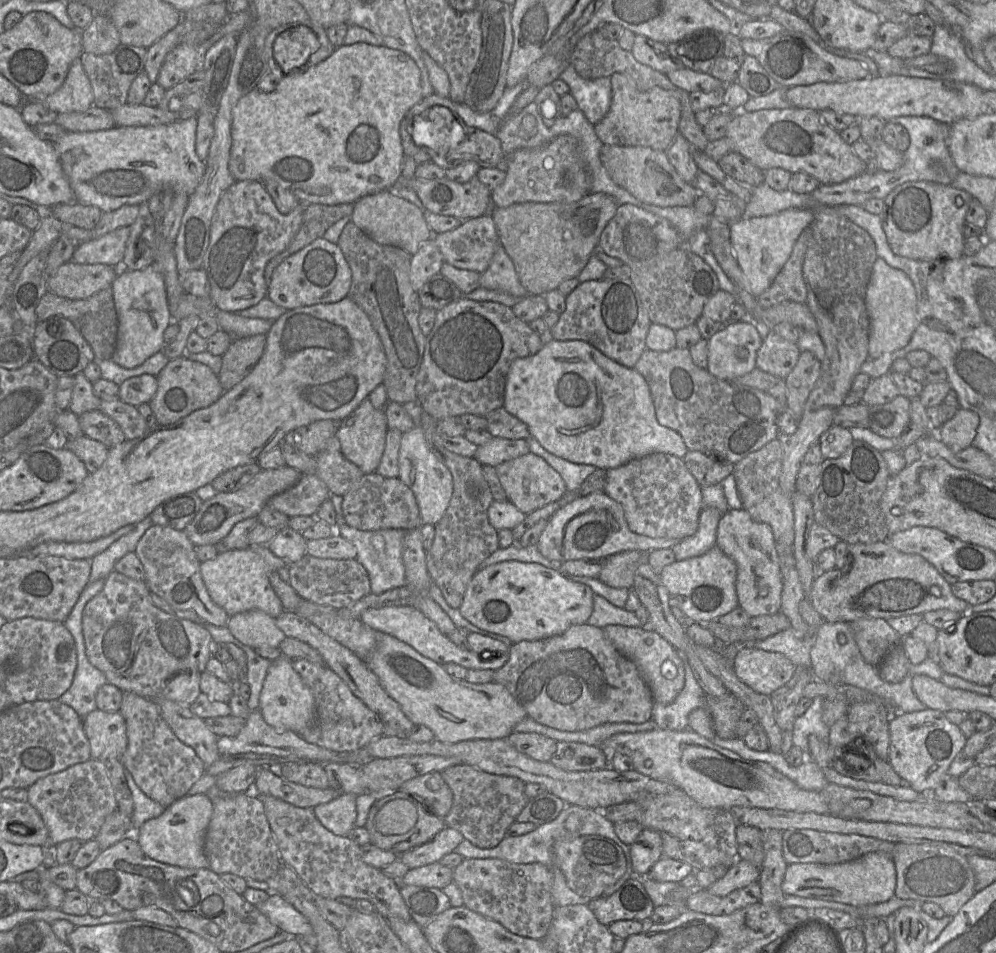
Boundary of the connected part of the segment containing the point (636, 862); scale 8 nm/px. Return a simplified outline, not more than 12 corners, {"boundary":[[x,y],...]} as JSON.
{"boundary":[[644,828],[631,844],[633,871],[646,876],[662,856],[661,835]]}

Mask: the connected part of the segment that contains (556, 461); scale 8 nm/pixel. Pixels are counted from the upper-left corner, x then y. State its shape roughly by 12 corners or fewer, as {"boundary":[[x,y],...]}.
{"boundary":[[531,435],[531,453],[543,458],[563,477],[568,491],[579,488],[597,469],[554,455]]}

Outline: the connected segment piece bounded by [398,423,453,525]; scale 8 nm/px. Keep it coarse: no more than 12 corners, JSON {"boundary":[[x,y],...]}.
{"boundary":[[418,423],[402,434],[398,478],[421,524],[435,525],[453,493],[451,471]]}

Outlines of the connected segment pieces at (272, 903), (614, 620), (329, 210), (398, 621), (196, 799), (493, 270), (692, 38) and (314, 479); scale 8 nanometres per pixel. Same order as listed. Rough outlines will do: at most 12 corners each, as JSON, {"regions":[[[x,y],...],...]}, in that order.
{"regions":[[[278,893],[255,906],[288,935],[314,934],[309,921]],[[629,589],[624,607],[594,593],[587,624],[642,627],[635,611],[642,605]],[[353,203],[306,204],[302,225],[286,250],[265,268],[267,288],[288,256],[324,236],[353,212]],[[414,606],[364,611],[366,626],[440,664],[498,670],[509,653],[461,649]],[[207,793],[185,795],[135,831],[143,852],[209,868]],[[498,244],[480,287],[515,297],[531,296],[513,261]],[[702,29],[668,46],[687,68],[710,73],[721,32]],[[302,474],[267,505],[288,517],[316,517],[330,497],[314,474]]]}

